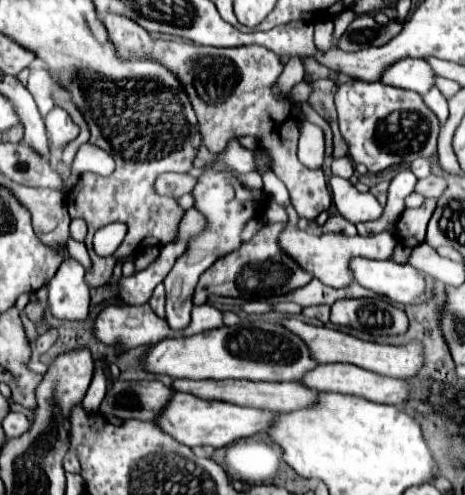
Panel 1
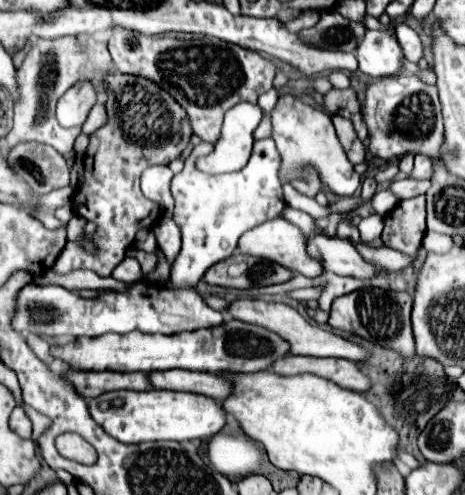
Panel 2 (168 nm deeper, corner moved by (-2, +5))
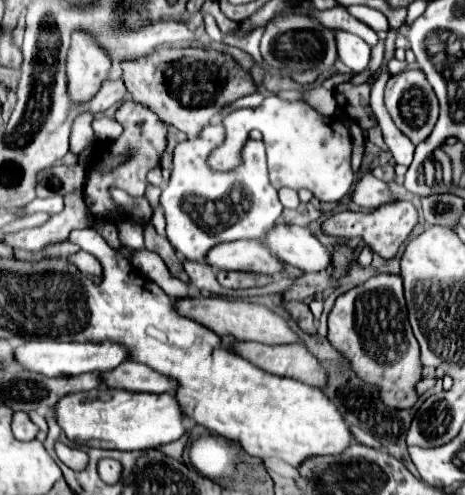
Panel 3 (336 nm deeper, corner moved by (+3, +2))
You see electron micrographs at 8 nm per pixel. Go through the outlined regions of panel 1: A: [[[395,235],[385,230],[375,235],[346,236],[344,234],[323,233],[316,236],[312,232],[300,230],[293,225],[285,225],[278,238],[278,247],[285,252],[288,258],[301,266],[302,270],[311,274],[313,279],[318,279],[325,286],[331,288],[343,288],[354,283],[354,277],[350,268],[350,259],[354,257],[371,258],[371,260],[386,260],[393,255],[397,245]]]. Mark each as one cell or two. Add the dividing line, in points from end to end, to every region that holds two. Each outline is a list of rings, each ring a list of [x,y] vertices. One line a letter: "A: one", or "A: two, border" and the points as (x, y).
A: one

